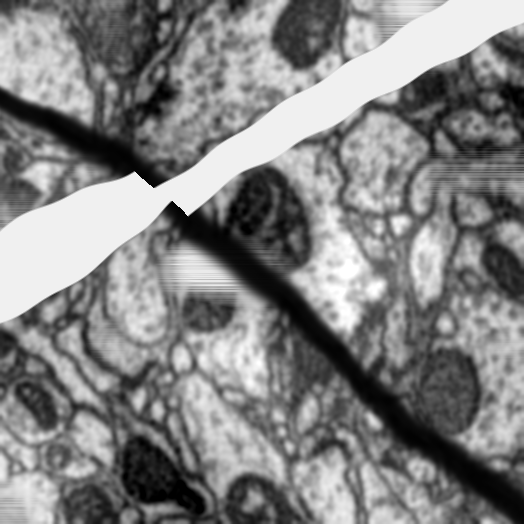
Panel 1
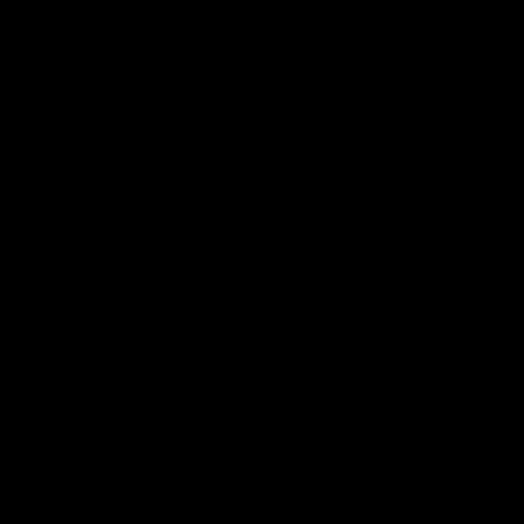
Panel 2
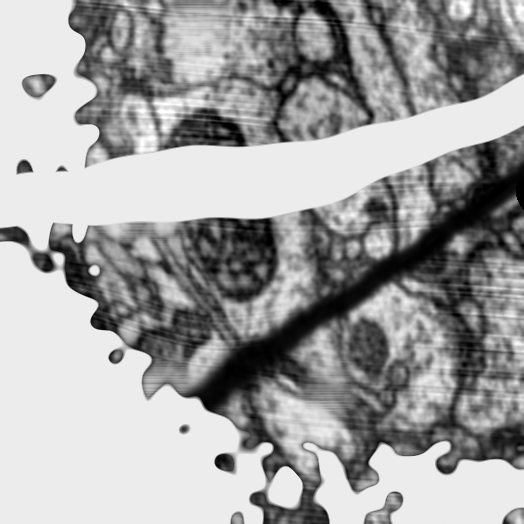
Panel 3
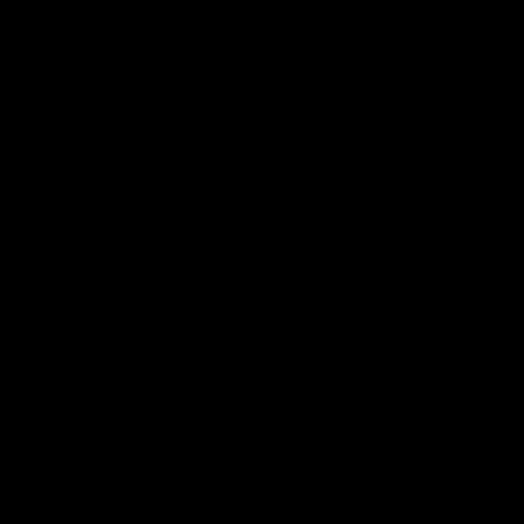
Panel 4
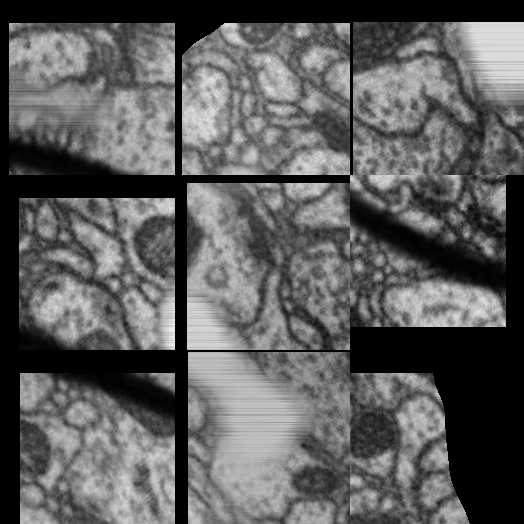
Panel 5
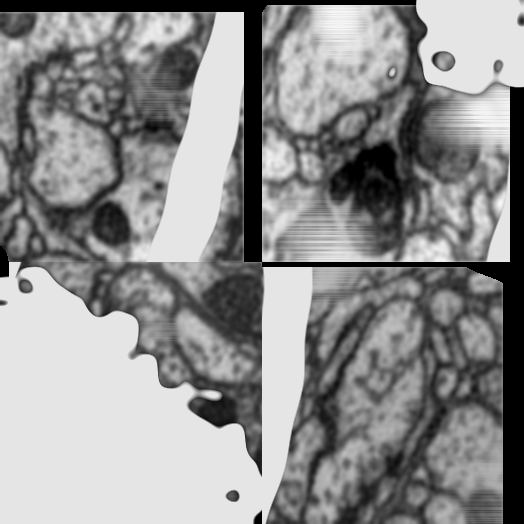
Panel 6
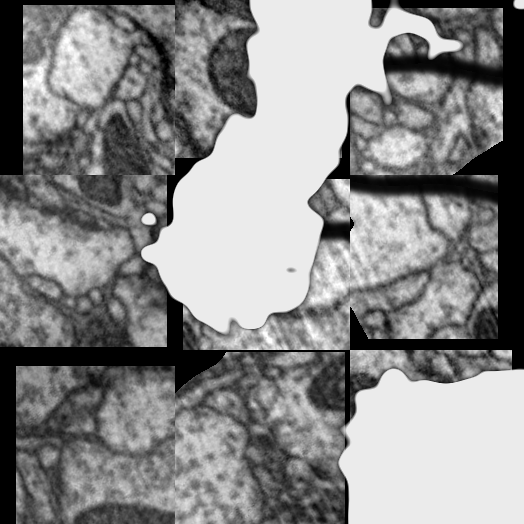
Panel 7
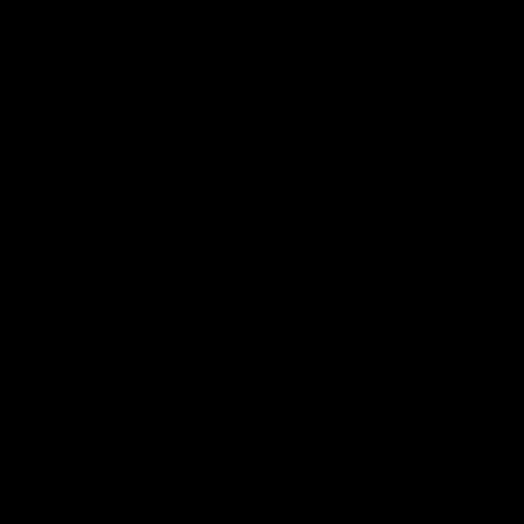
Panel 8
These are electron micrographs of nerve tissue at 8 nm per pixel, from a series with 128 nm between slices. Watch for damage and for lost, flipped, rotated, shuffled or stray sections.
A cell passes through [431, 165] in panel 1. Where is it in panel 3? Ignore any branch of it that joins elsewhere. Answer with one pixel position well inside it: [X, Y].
[379, 242]

